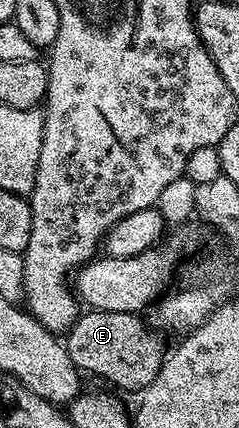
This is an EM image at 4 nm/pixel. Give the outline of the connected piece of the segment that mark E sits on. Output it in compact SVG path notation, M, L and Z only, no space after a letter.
M86 309L78 313L72 328L64 335L65 350L78 370L86 375L98 374L111 385L118 386L113 387L118 391L140 392L155 380L155 376L159 376L159 368L165 363L167 353L167 346L161 343L160 336L152 334L143 319L127 312Z

